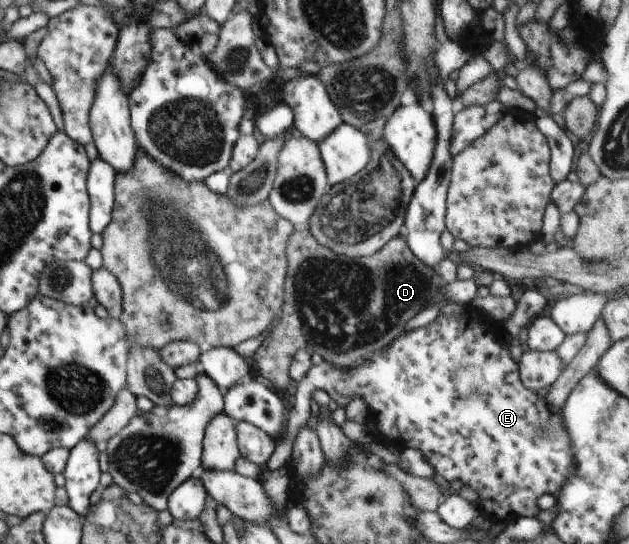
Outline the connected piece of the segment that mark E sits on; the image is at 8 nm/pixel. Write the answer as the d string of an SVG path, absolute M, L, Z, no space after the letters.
M465 312L455 317L455 315L443 315L440 313L437 319L433 323L429 323L427 327L419 327L409 331L407 335L396 338L387 348L383 351L379 351L376 355L373 355L372 359L365 359L361 363L354 365L350 368L335 369L327 362L322 362L319 365L312 365L311 369L305 373L305 377L298 382L297 391L295 395L290 397L290 409L288 412L288 419L286 424L286 431L284 437L277 440L277 445L273 455L271 455L269 462L266 464L270 472L276 471L281 467L288 465L291 453L293 453L293 443L299 433L299 430L307 425L311 414L314 413L315 406L313 404L313 394L317 389L323 389L323 391L329 394L329 397L333 401L337 402L340 407L346 408L351 404L351 399L355 397L361 397L365 401L367 408L370 412L371 419L375 420L379 426L379 433L383 435L384 442L391 444L398 444L399 448L412 448L419 449L425 459L431 463L431 467L435 469L435 474L443 477L447 482L462 481L467 487L471 487L479 494L479 503L484 507L483 509L499 518L500 522L511 523L519 517L536 517L541 511L537 507L537 499L546 493L556 497L559 495L559 491L563 489L567 477L571 475L571 469L573 468L573 455L571 455L571 441L569 441L569 435L567 435L567 429L563 427L563 419L555 411L551 411L550 407L547 407L547 401L543 397L539 397L537 392L533 392L527 387L523 386L520 379L520 372L518 363L513 361L508 349L505 349L500 341L496 338L496 335L492 333L485 333L483 341L476 339L473 334L473 330L469 327L469 321Z

